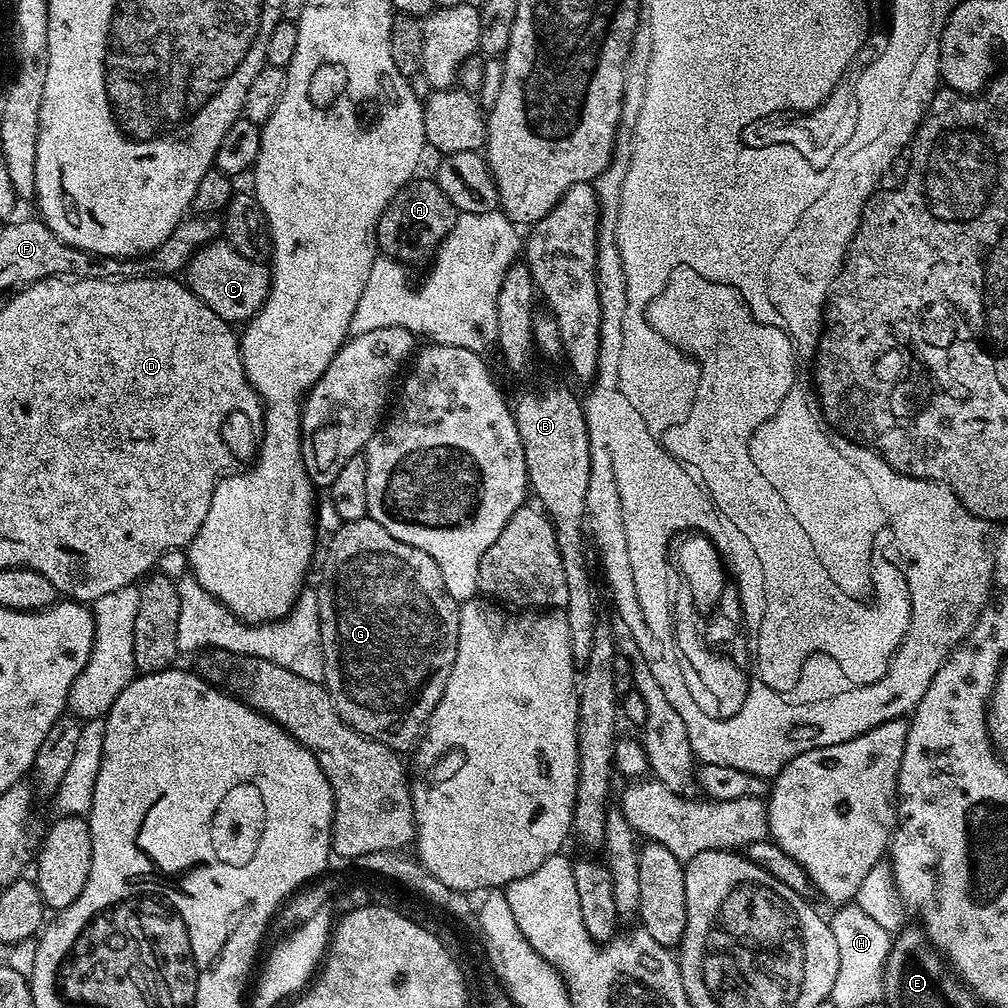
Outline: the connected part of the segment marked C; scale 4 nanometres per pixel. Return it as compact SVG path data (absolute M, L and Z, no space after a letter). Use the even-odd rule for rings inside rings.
M223 238L210 241L194 253L190 262L184 267L182 280L203 304L210 306L210 310L214 310L214 314L218 314L218 318L222 318L227 324L233 326L243 325L255 316L256 311L266 302L268 291L272 285L270 268L267 263L246 258L246 254L238 254L238 250L234 250L234 246L230 246L228 241Z

